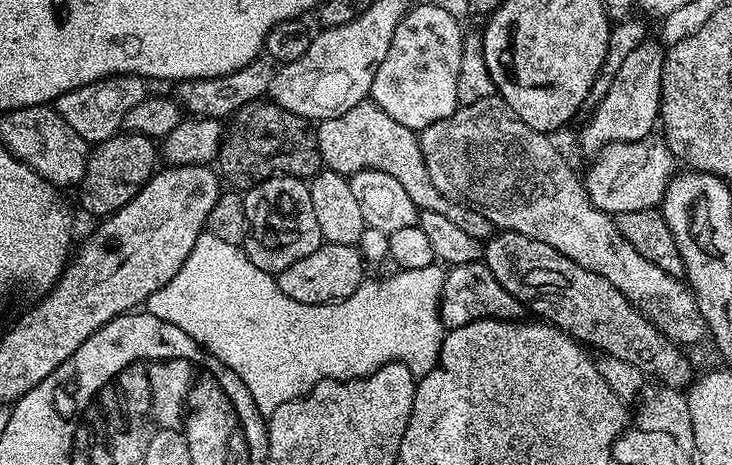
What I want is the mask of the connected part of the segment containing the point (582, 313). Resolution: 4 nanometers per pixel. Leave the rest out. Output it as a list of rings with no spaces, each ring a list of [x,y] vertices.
[[[500,230],[483,245],[482,263],[490,270],[490,274],[494,274],[494,278],[498,278],[498,282],[502,282],[506,290],[510,290],[510,294],[514,294],[514,298],[518,298],[518,302],[523,304],[529,313],[537,312],[532,314],[541,321],[560,328],[581,344],[593,349],[601,348],[599,351],[603,355],[622,358],[622,362],[638,366],[641,372],[649,377],[657,376],[660,379],[658,381],[667,387],[684,390],[693,383],[692,364],[684,357],[685,349],[681,345],[666,338],[666,334],[662,334],[658,326],[647,320],[617,288],[610,286],[610,282],[606,282],[602,274],[594,274],[594,270],[578,266],[578,262],[566,258],[566,254],[558,254],[554,246],[546,246],[546,242],[526,238],[526,234]]]

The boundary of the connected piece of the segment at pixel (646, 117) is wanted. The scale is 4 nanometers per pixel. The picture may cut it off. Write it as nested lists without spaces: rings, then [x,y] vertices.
[[[647,38],[627,55],[606,96],[591,109],[588,125],[580,132],[580,144],[597,154],[610,143],[628,143],[653,135],[660,118],[660,83],[665,49],[659,39]]]

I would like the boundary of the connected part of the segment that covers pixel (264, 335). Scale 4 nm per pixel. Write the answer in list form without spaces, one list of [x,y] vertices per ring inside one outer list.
[[[205,230],[194,242],[194,248],[190,250],[190,256],[186,258],[186,262],[182,262],[182,268],[178,270],[178,274],[174,274],[174,278],[170,278],[170,282],[166,282],[166,286],[162,286],[154,294],[150,294],[150,298],[146,302],[146,310],[150,314],[154,314],[154,318],[162,318],[166,322],[178,326],[178,330],[186,330],[186,334],[190,334],[190,338],[194,338],[194,342],[198,342],[211,356],[218,358],[218,362],[222,362],[230,370],[234,370],[234,374],[238,374],[238,378],[242,378],[246,390],[250,390],[260,413],[267,418],[274,414],[274,410],[278,410],[278,406],[282,406],[282,402],[290,402],[294,398],[304,396],[312,387],[323,380],[362,380],[374,370],[397,362],[405,364],[412,371],[412,375],[419,378],[425,376],[436,365],[446,331],[440,320],[440,295],[444,289],[445,269],[439,263],[434,263],[430,266],[422,266],[422,270],[406,270],[405,272],[396,270],[393,273],[393,276],[388,276],[385,280],[369,279],[360,285],[360,289],[353,296],[340,301],[339,304],[294,302],[294,298],[286,298],[286,294],[282,294],[273,273],[258,270],[258,266],[254,266],[254,262],[248,260],[248,255],[244,253],[243,247],[230,242],[222,242],[222,238],[214,238],[214,234]]]

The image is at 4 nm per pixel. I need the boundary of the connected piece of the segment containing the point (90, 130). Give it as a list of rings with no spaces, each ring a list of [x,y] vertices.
[[[107,76],[86,86],[78,86],[78,90],[62,94],[54,102],[54,107],[56,113],[66,122],[66,126],[74,130],[74,134],[95,146],[123,129],[126,114],[144,100],[144,87],[146,81],[142,76]]]

